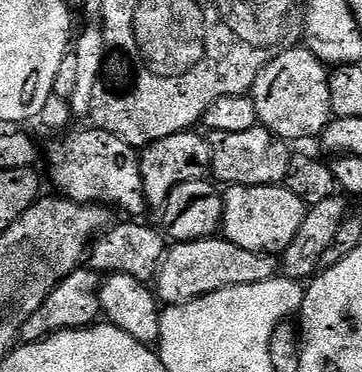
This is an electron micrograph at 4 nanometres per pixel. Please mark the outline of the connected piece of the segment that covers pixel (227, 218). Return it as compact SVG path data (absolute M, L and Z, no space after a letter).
M278 184L262 186L231 185L223 193L223 239L242 246L242 250L282 254L294 242L294 234L302 230L306 206L298 194Z

